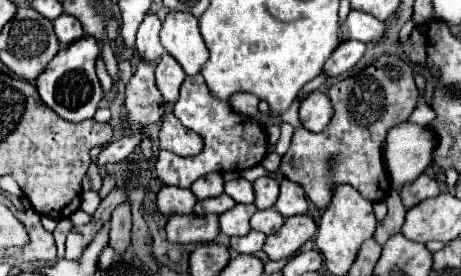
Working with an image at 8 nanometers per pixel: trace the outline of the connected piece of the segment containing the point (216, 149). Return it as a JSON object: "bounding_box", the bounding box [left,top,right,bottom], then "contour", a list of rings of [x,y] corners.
{"bounding_box":[155,75,267,187],"contour":[[[201,75],[187,77],[181,85],[181,97],[175,103],[173,115],[189,129],[197,131],[205,139],[205,149],[195,157],[181,157],[167,150],[159,151],[155,161],[155,175],[163,185],[177,185],[177,187],[191,187],[193,181],[207,173],[225,173],[225,171],[241,171],[261,163],[267,153],[265,129],[257,125],[251,117],[235,113],[227,103],[213,97],[207,89],[207,83]]]}

